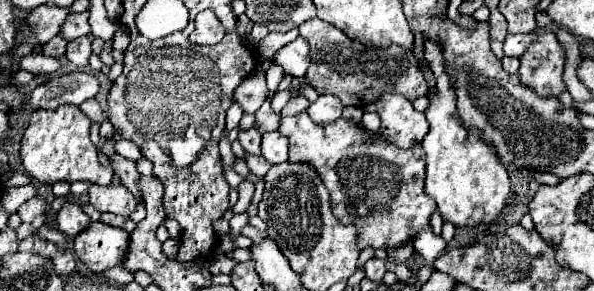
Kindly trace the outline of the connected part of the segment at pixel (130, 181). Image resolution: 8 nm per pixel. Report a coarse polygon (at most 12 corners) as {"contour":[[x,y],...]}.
{"contour":[[112,154],[114,174],[142,202],[136,186],[140,174],[136,164],[120,154]]}

